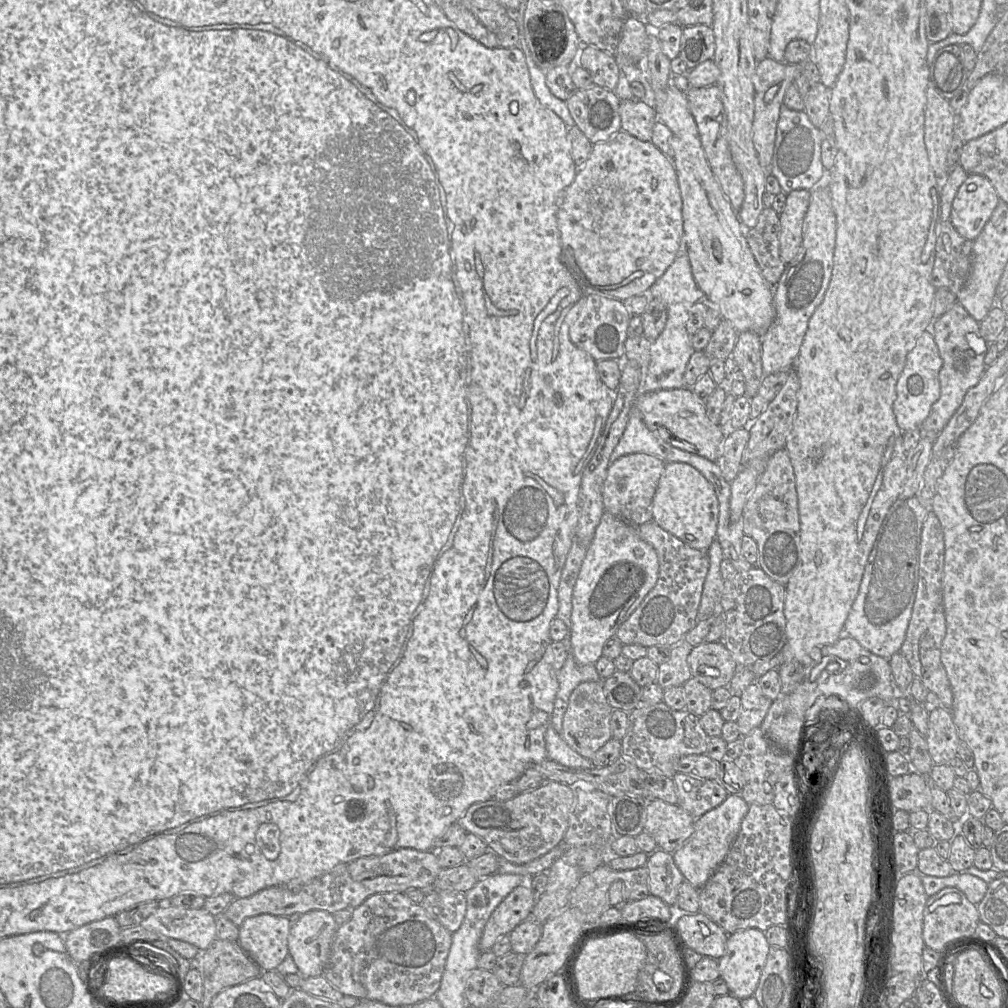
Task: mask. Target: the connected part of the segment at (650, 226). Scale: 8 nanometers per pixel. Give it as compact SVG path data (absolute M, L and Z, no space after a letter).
M620 130L607 140L594 143L588 159L577 167L574 180L559 199L556 213L567 265L585 295L601 294L628 301L646 294L684 247L682 198L671 158L651 141L641 141Z

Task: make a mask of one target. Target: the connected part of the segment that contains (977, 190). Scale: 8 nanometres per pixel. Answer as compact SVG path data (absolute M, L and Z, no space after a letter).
M968 174L952 202L950 222L961 236L973 241L999 201L995 188L985 176Z

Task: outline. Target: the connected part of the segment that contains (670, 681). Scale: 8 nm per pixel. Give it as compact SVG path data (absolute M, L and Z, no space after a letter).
M681 641L671 649L669 659L659 665L656 683L664 690L670 687L683 686L691 676L691 671L687 662L693 646L685 641Z

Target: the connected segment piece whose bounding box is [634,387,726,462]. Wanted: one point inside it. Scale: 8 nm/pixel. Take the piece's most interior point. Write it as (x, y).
(678, 416)

